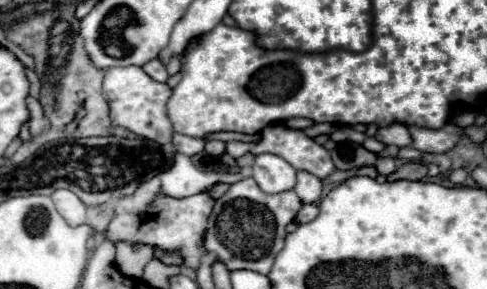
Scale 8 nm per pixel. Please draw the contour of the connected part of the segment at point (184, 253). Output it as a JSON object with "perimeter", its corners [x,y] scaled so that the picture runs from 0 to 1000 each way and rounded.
{"perimeter":[[[310,612],[298,626],[298,640],[285,640],[281,661],[265,682],[244,682],[228,696],[232,758],[224,785],[216,792],[216,820],[232,841],[257,834],[257,841],[294,841],[314,848],[318,862],[343,869],[343,875],[368,875],[376,896],[376,917],[392,931],[409,931],[413,917],[413,875],[421,875],[421,779],[429,765],[429,737],[437,730],[441,689],[433,682],[433,661],[359,689],[335,668],[326,612]]]}

